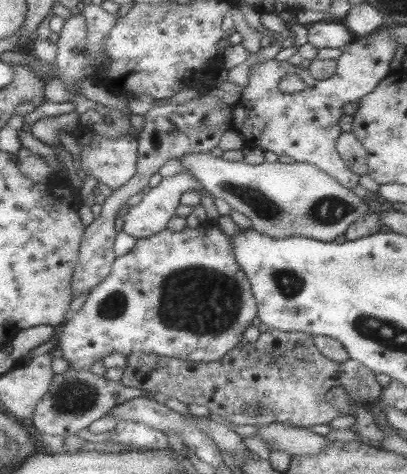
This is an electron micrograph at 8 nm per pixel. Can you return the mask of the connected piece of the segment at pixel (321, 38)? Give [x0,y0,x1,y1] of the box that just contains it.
[307,21,353,49]

